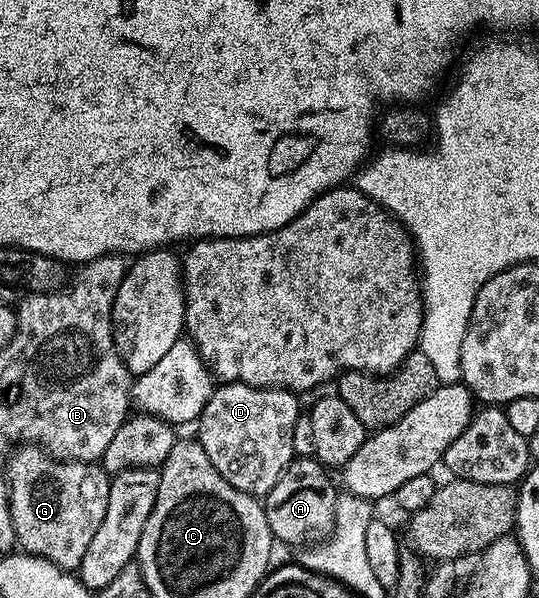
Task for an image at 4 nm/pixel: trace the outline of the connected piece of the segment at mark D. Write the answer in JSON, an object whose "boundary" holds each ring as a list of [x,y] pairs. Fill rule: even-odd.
{"boundary":[[[228,382],[219,385],[208,404],[204,404],[204,412],[196,423],[196,441],[208,454],[212,467],[234,489],[255,496],[272,492],[272,484],[280,480],[284,468],[295,458],[292,432],[300,415],[298,398],[292,390]]]}

